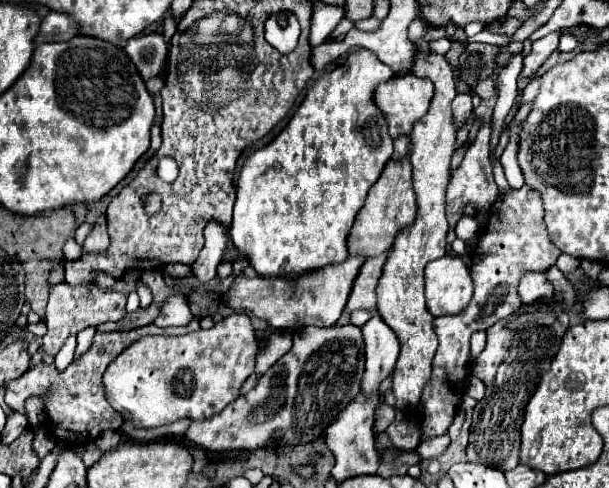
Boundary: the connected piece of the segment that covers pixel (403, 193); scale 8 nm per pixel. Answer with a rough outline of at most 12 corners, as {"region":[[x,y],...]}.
{"region":[[408,156],[388,162],[346,240],[374,258],[416,218]]}

